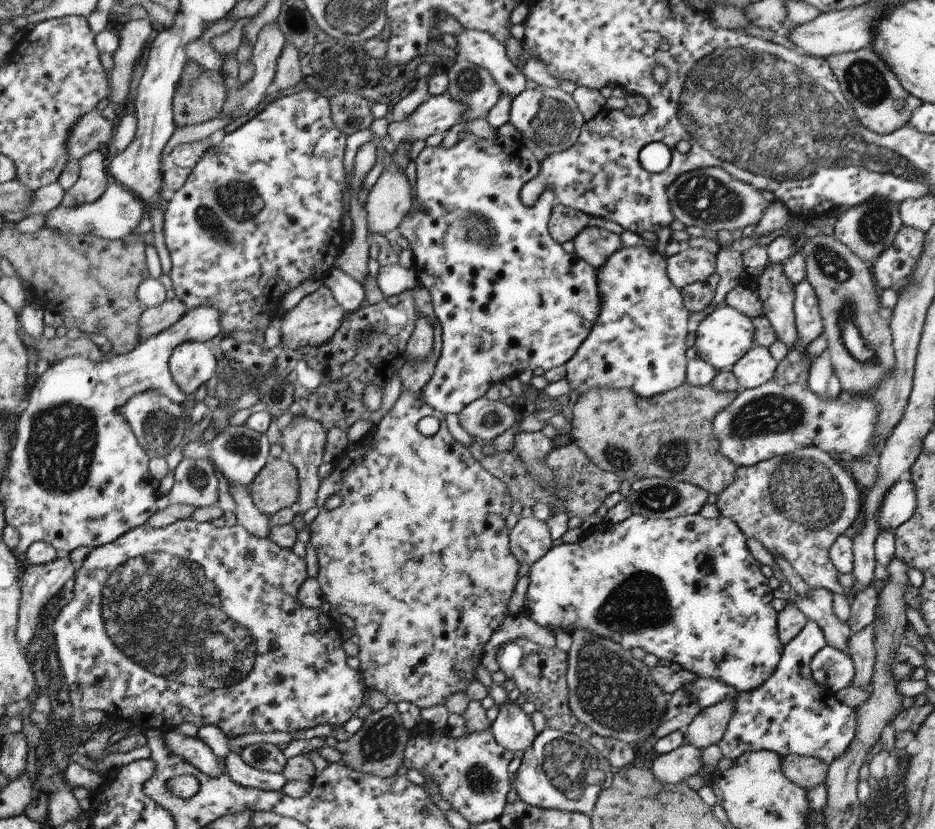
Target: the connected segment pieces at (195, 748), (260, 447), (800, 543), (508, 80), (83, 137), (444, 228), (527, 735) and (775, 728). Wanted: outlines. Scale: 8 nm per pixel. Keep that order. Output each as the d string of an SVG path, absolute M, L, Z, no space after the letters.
M168 731L163 736L167 747L180 758L189 761L200 772L208 776L218 778L225 770L222 761L216 755L210 746L197 737L187 737L182 733Z
M245 424L239 426L228 425L213 441L206 443L188 442L183 448L183 456L194 459L210 459L222 472L222 476L232 485L248 489L253 478L264 468L270 460L268 454L270 444L264 433L249 429Z
M804 447L794 449L792 452L789 452L784 456L770 457L768 460L760 461L758 464L749 467L738 466L737 471L734 473L734 480L730 483L729 487L726 487L722 492L717 494L718 500L715 504L718 507L720 514L723 517L733 520L747 539L755 538L762 544L762 546L764 546L764 548L766 548L766 550L768 550L768 552L770 552L770 554L772 554L772 556L779 557L780 559L784 559L787 563L790 563L790 566L794 568L800 575L800 578L802 578L811 589L834 590L834 594L840 592L840 594L845 595L848 590L844 587L842 588L838 583L840 572L836 566L834 566L829 555L829 550L834 544L834 541L840 535L844 535L844 532L846 532L848 528L856 525L862 517L863 494L864 490L858 488L856 482L854 482L854 477L850 476L850 474L844 470L831 454L824 452L818 447Z
M462 29L455 37L458 54L466 54L468 62L488 69L502 93L514 98L526 90L526 78L508 58L506 47L501 41L497 41L490 33L476 29Z
M89 112L81 117L74 126L67 141L67 151L70 158L81 159L92 151L99 151L113 137L112 121L102 117L100 112Z
M467 133L456 140L457 143L450 148L444 148L441 145L425 146L415 158L417 168L416 194L418 202L422 204L422 210L414 212L412 216L406 215L397 228L398 232L409 242L419 284L430 292L432 306L436 318L440 321L440 328L442 328L442 350L434 374L422 389L424 389L425 403L446 415L448 413L459 414L477 398L484 397L486 391L493 384L503 384L504 380L516 377L524 370L533 370L540 366L542 370L546 371L568 363L580 350L581 344L589 338L601 316L603 304L600 282L597 280L597 269L578 257L576 253L566 254L560 243L557 243L551 234L548 234L548 218L550 218L552 206L556 204L554 193L544 191L533 205L526 205L522 201L523 188L536 178L536 174L540 170L538 160L532 154L530 154L530 160L522 160L517 152L519 143L512 138L504 139L500 136L481 138Z
M513 696L505 703L496 705L499 714L491 728L497 743L512 752L525 752L532 746L537 732L531 715L513 703Z
M809 620L800 634L784 646L782 658L774 674L764 684L754 691L734 694L737 700L735 713L729 720L723 737L717 742L724 758L734 760L743 752L762 749L777 752L783 757L786 755L818 757L827 763L834 762L838 757L845 755L857 735L857 709L841 703L835 697L835 690L828 690L813 679L810 666L812 657L826 644L824 633L818 623Z

